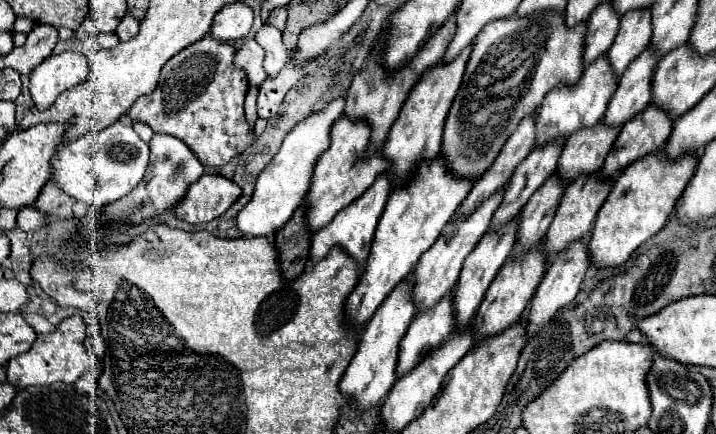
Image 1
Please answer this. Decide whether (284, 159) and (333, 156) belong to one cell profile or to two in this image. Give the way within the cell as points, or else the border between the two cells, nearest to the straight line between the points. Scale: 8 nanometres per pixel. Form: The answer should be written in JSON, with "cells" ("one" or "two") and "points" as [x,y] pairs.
{"cells":"two","points":[[303,204],[310,186],[310,177],[312,177],[314,165],[318,157],[329,147],[331,126],[336,122],[336,119],[342,117]]}

